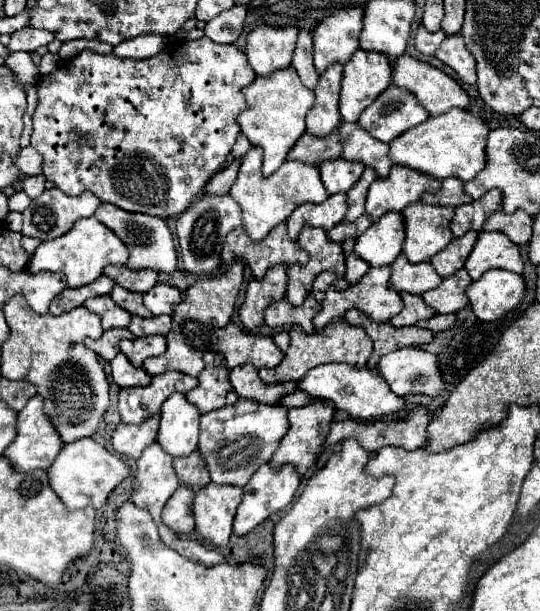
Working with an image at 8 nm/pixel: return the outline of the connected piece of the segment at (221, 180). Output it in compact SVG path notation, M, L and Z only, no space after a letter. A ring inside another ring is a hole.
M232 161L226 169L218 171L218 173L208 181L204 195L208 195L208 197L216 197L216 195L222 197L222 195L226 195L226 193L230 191L232 183L236 181L238 167L240 167L240 161Z

